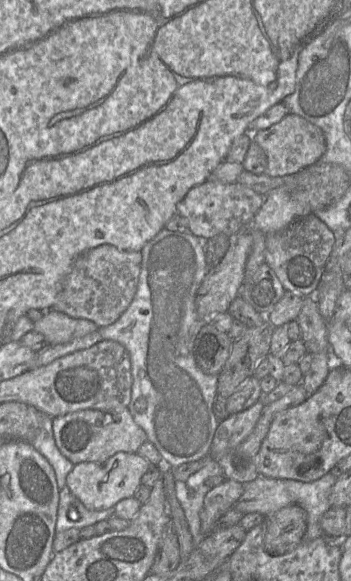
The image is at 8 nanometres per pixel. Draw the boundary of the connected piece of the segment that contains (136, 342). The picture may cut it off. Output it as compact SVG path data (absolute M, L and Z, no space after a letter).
M165 228L148 241L140 252L141 271L133 300L114 323L97 330L102 340L116 341L127 350L133 378L127 408L135 423L146 433L147 440L158 450L163 465L176 468L209 455L214 433L220 422L212 409L217 394L218 376L204 373L193 356L196 335L208 320L202 319L196 310L196 293L208 270L206 253L197 236Z

